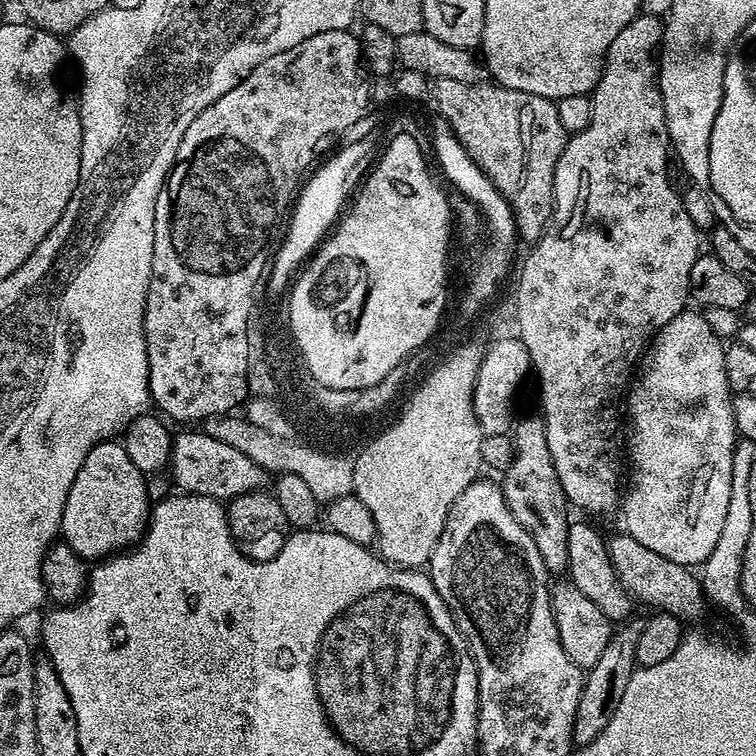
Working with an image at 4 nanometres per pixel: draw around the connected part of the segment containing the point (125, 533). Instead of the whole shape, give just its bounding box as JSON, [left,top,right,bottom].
[60,442,150,562]

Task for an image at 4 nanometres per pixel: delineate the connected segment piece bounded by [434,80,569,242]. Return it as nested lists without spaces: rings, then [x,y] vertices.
[[[438,80],[434,84],[434,100],[440,107],[439,115],[454,130],[460,144],[478,162],[480,169],[498,186],[502,198],[512,208],[516,230],[521,241],[535,242],[548,227],[552,210],[556,207],[554,196],[554,172],[562,150],[568,145],[569,133],[565,132],[555,103],[538,94],[526,94],[522,90],[510,90],[495,82],[467,84]]]

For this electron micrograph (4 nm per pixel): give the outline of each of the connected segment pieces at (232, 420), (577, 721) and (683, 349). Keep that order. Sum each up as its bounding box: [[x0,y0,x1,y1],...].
[[206,414,352,502],[573,615,645,746],[622,310,738,566]]

